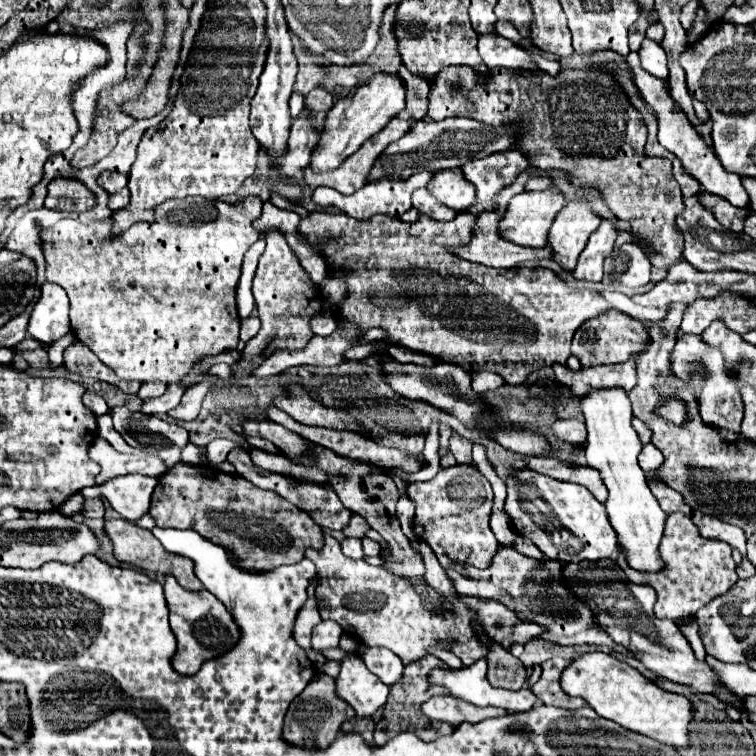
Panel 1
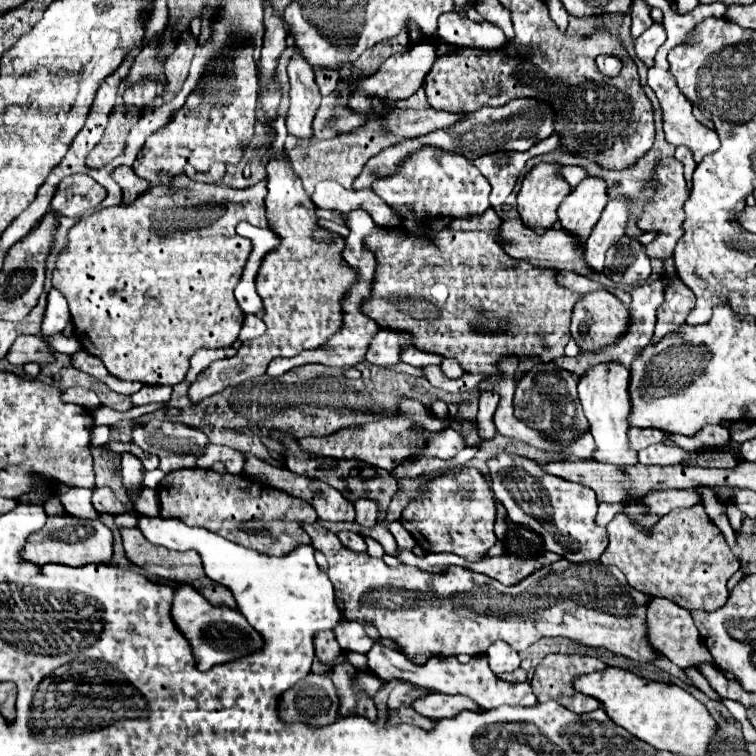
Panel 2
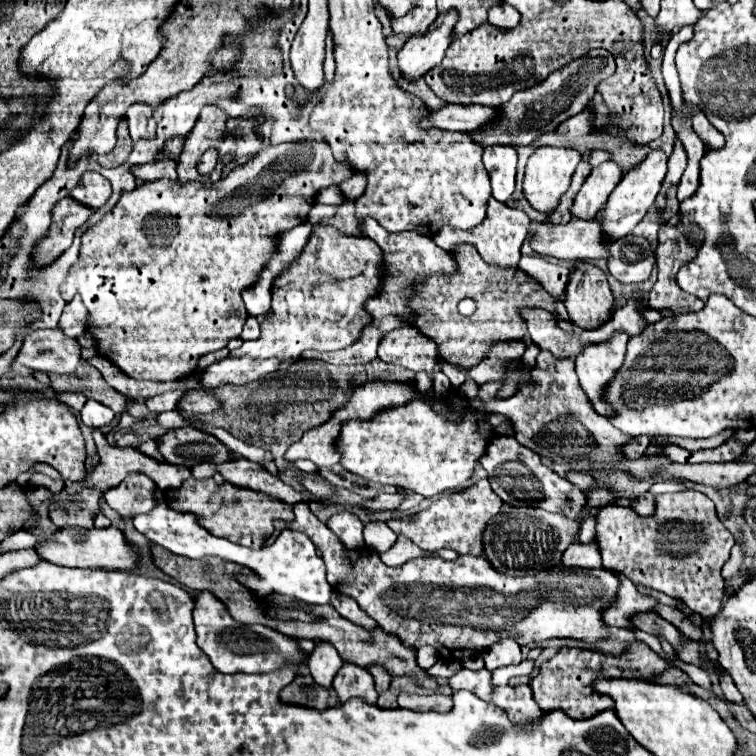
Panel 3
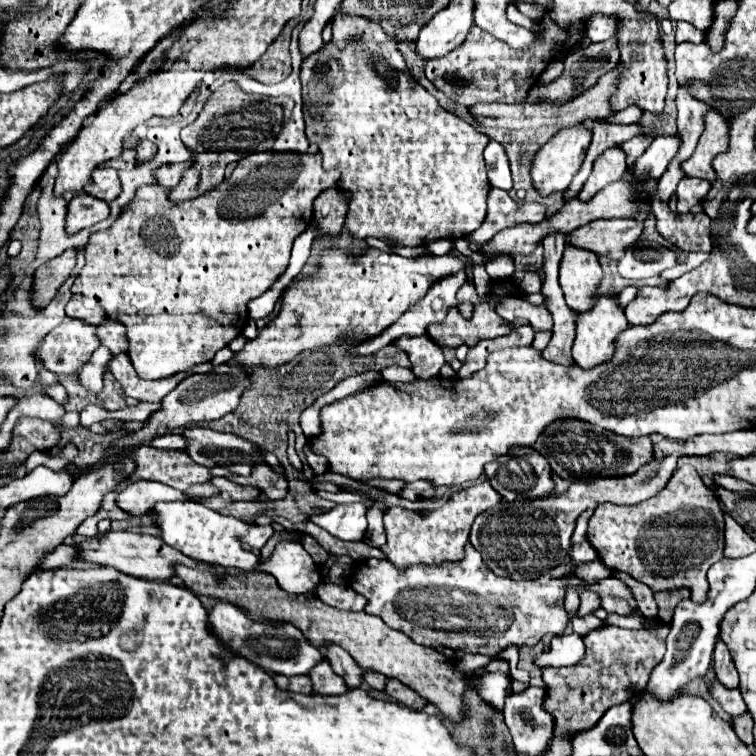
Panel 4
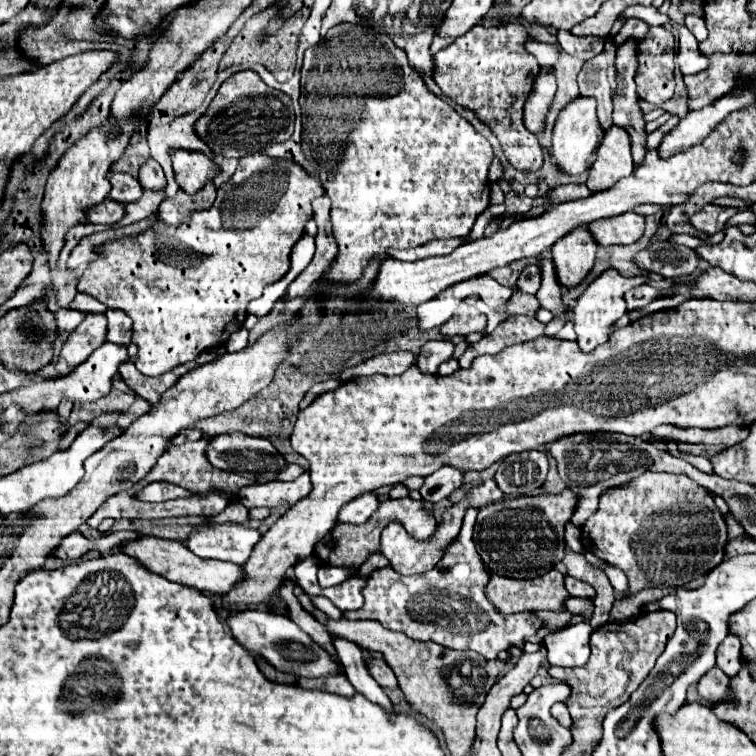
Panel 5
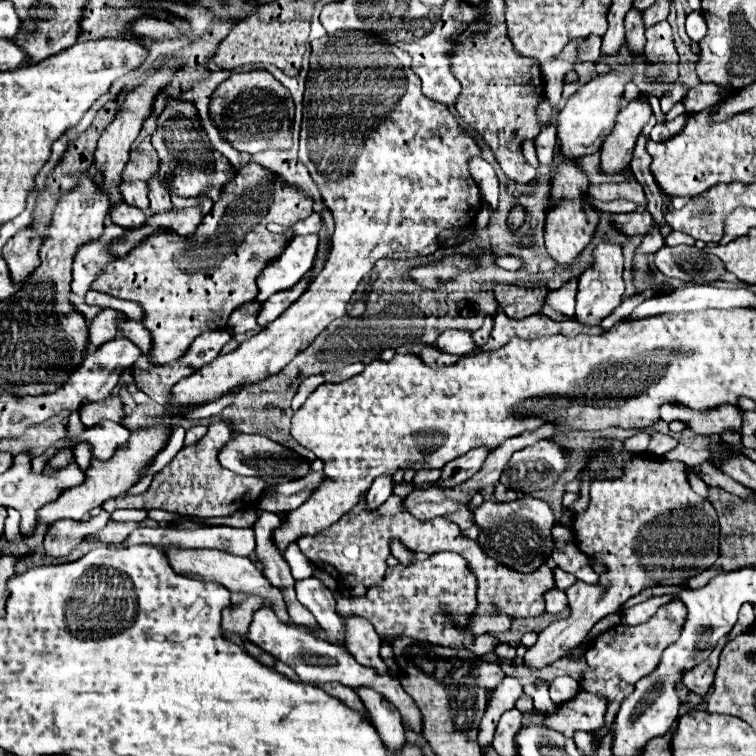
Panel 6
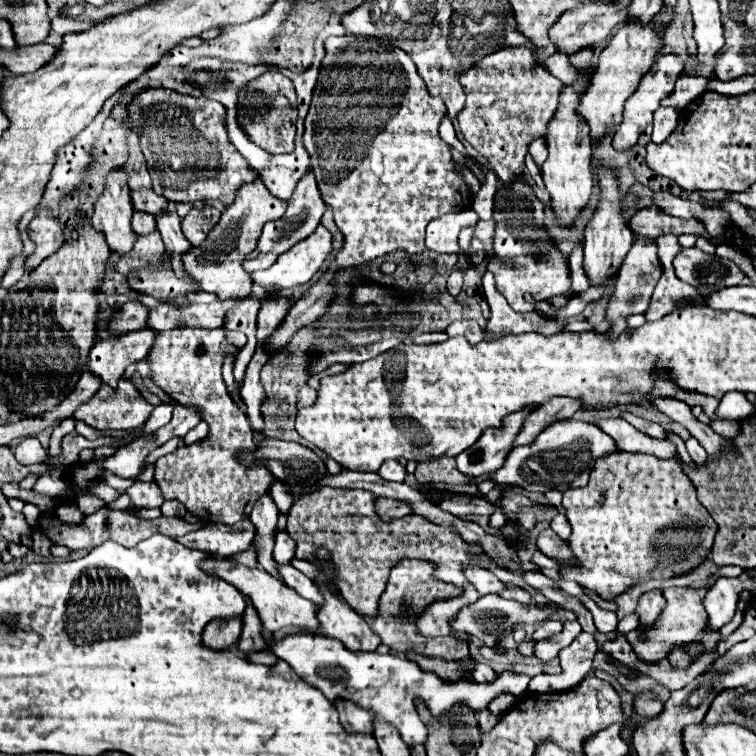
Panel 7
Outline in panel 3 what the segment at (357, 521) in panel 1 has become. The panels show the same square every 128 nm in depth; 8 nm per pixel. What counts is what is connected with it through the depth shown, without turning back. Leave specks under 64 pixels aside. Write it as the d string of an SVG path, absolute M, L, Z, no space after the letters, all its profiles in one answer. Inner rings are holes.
M398 490L394 494L384 492L384 494L378 494L372 500L362 502L362 506L368 508L368 510L394 510L394 508L398 508L398 504L404 502L404 498L406 498L406 494L402 490Z

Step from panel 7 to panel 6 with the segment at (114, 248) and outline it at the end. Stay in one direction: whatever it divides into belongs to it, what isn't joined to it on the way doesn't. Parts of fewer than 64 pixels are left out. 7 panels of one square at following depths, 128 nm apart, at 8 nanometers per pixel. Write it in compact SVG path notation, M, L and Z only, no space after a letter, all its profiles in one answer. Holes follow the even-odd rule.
M166 60L166 62L162 64L160 74L150 76L142 86L138 86L132 94L128 94L120 116L104 130L102 138L98 140L98 150L96 150L96 160L94 160L96 172L102 174L102 180L98 182L98 188L108 196L108 200L110 200L114 206L124 202L124 200L120 200L120 182L122 182L122 172L124 172L124 168L126 168L126 164L128 164L130 146L132 146L132 142L136 140L136 136L138 136L138 132L140 132L140 126L142 126L144 118L148 116L148 112L150 112L150 108L152 108L154 96L156 96L166 84L170 84L170 76L172 76L172 70L174 70L176 66L180 66L178 60Z

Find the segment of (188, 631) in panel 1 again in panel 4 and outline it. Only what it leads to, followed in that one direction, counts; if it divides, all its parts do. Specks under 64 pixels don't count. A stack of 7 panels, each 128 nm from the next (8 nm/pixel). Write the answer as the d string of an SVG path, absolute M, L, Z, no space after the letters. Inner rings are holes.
M218 602L208 614L208 622L212 624L216 636L220 636L234 652L244 654L248 660L274 674L288 678L308 674L324 658L314 644L308 644L308 640L304 640L304 634L298 628L292 628L292 624L280 624L280 628L276 628L276 624L248 620L248 616L240 612L240 608L228 602Z

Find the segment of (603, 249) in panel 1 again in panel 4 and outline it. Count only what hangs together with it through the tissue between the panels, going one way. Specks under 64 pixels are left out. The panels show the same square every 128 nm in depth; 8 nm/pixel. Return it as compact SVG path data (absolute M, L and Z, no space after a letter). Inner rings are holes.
M658 136L650 148L634 162L634 172L636 174L650 174L654 178L660 178L672 158L676 156L680 148L680 136Z

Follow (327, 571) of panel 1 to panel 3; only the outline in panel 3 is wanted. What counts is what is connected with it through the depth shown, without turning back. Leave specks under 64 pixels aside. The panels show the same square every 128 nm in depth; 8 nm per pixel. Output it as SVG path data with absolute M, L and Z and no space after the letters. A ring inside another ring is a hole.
M306 502L294 504L294 520L292 520L292 522L276 520L276 522L274 522L274 528L276 528L276 532L286 530L286 528L288 528L288 530L304 532L304 534L314 542L314 546L322 552L322 560L326 562L326 568L328 568L328 582L330 582L330 586L332 586L334 590L352 596L352 598L360 604L360 608L362 608L370 618L374 618L386 632L394 632L406 646L414 646L414 648L420 648L420 646L426 646L426 644L428 644L428 646L434 646L434 648L438 650L438 654L440 654L444 660L454 660L454 658L458 658L458 656L462 656L462 654L466 654L466 652L482 654L486 648L490 648L492 644L496 644L496 642L500 642L500 640L504 640L504 638L514 638L520 646L526 646L526 644L530 644L530 642L542 642L542 640L550 640L550 638L580 638L580 640L596 642L596 640L608 636L606 630L602 628L600 610L606 608L606 606L612 602L612 598L614 598L614 594L616 594L616 590L618 590L618 578L614 576L612 570L604 570L604 568L586 570L586 568L566 568L566 566L558 566L558 568L550 568L550 570L546 570L546 572L538 572L534 578L532 578L532 576L512 578L512 576L498 574L498 572L488 564L488 560L486 560L484 556L464 556L464 554L460 554L456 560L450 560L450 562L448 562L448 560L440 560L440 558L414 558L414 560L410 560L410 562L406 562L406 564L402 564L402 566L390 568L390 566L382 564L380 556L378 556L374 550L348 550L348 548L344 548L344 544L340 544L340 540L336 540L336 536L330 532L330 528L328 528L324 522L320 522L320 520L310 512L310 508L308 508ZM554 584L570 584L570 592L568 592L568 594L564 594L562 590L558 592L556 588L562 588L562 586L554 586Z

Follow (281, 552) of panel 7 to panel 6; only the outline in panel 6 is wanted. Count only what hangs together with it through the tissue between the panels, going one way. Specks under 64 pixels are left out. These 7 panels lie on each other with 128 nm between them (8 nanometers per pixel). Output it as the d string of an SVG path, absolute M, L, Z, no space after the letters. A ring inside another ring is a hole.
M290 544L286 550L284 550L284 560L288 562L290 570L292 570L292 576L298 580L298 578L308 578L312 576L314 572L314 564L300 552L298 544Z

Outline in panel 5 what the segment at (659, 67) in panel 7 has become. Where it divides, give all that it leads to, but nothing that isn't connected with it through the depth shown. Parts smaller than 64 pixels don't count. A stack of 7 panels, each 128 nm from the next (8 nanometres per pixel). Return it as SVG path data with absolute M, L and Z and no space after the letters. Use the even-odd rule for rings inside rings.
M620 126L608 128L598 152L596 162L590 168L586 186L592 192L600 192L616 184L616 180L632 174L632 154L630 154L630 136Z

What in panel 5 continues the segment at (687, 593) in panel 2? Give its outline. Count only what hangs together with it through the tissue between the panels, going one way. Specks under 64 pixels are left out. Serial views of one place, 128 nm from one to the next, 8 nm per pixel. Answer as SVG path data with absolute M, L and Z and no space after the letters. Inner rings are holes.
M644 472L632 482L616 488L606 488L600 494L600 506L596 514L592 514L586 524L580 528L580 540L586 552L592 552L600 560L614 564L628 576L628 590L624 596L632 596L642 588L676 588L684 586L698 574L706 574L720 560L724 560L726 548L726 524L706 494L706 500L700 502L700 486L698 484L682 484L692 482L686 476L662 474L662 472Z

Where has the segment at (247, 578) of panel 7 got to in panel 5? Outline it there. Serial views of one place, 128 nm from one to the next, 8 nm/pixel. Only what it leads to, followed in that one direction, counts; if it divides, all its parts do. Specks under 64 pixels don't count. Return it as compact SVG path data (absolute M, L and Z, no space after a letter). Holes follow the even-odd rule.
M142 536L136 542L128 542L124 544L122 552L126 552L128 556L138 558L150 572L156 572L172 582L180 582L180 584L190 584L194 588L202 588L214 594L228 594L232 584L238 584L240 578L244 578L244 570L240 564L234 562L222 562L222 560L208 560L208 558L200 558L194 552L190 552L188 548L184 548L182 542L176 540L164 540L164 538L156 538L156 536Z

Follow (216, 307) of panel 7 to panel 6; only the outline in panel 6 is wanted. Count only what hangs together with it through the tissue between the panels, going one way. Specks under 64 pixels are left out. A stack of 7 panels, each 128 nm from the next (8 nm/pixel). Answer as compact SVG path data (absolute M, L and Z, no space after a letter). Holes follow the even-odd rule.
M118 298L118 304L116 304L116 310L124 312L130 320L142 320L142 306L138 302L130 302L130 300L120 300Z

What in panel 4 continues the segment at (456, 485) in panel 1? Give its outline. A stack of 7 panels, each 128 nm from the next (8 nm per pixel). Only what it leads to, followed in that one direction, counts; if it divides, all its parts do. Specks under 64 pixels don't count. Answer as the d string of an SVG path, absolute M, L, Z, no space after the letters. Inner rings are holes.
M484 480L466 490L460 490L458 494L452 494L446 506L428 512L428 516L424 518L420 518L412 510L394 506L384 516L388 542L380 550L386 554L386 560L396 564L398 568L410 568L412 564L442 564L448 560L460 560L464 556L464 544L468 542L474 518L480 512L496 506L500 500L502 496L494 492L488 480Z

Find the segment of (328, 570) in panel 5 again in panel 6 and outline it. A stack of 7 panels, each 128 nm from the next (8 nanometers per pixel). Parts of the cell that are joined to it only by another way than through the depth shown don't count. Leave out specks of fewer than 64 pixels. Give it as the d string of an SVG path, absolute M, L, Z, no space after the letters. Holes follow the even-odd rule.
M316 578L296 580L296 594L298 600L314 614L318 624L326 632L326 640L332 644L342 644L344 640L344 626L342 618L336 614L336 602L330 590ZM362 688L362 690L358 690L358 696L364 702L370 722L376 726L376 732L387 750L393 754L399 753L406 741L406 736L398 710L384 696L380 696L374 690Z

